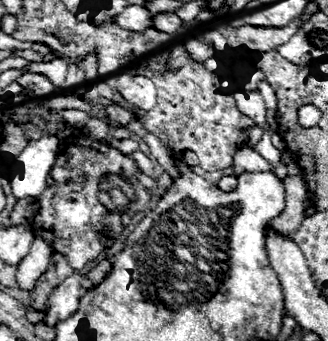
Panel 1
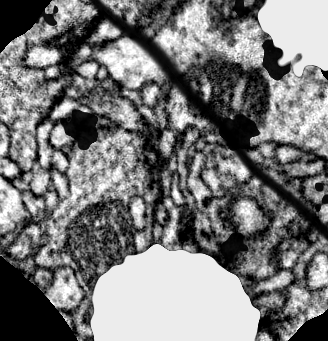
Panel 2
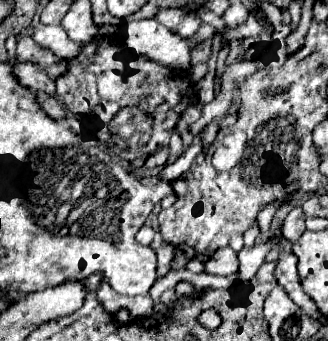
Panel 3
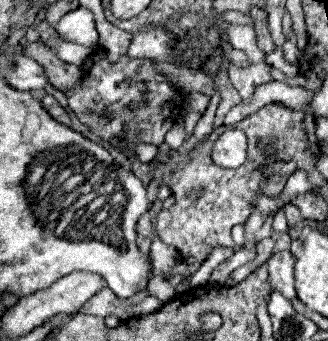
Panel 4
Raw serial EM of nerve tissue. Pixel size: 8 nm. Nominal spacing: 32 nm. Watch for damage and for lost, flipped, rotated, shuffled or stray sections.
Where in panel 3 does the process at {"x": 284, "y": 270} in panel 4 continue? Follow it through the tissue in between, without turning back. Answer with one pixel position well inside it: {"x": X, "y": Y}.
{"x": 287, "y": 275}

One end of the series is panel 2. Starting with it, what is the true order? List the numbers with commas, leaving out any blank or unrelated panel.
2, 3, 1, 4

